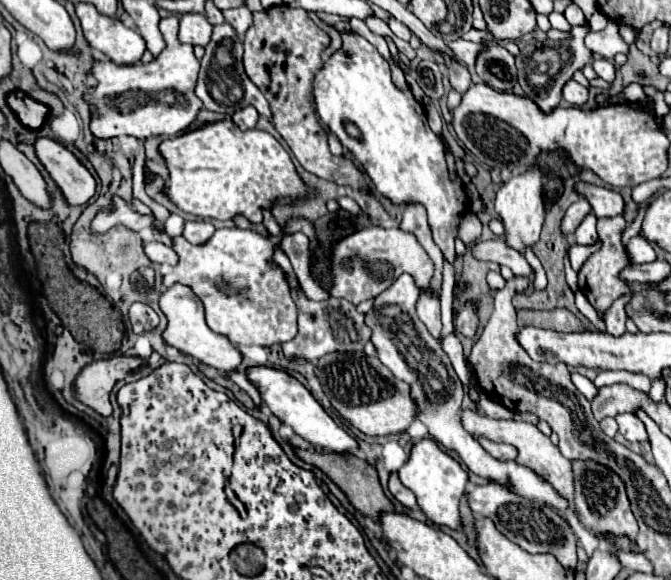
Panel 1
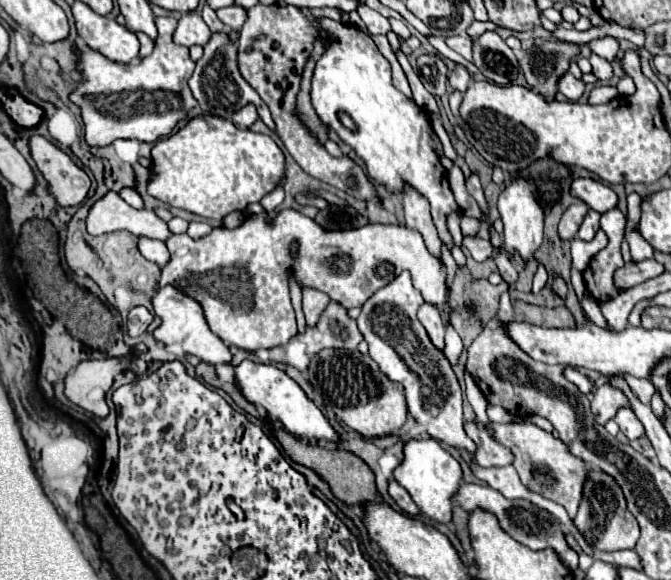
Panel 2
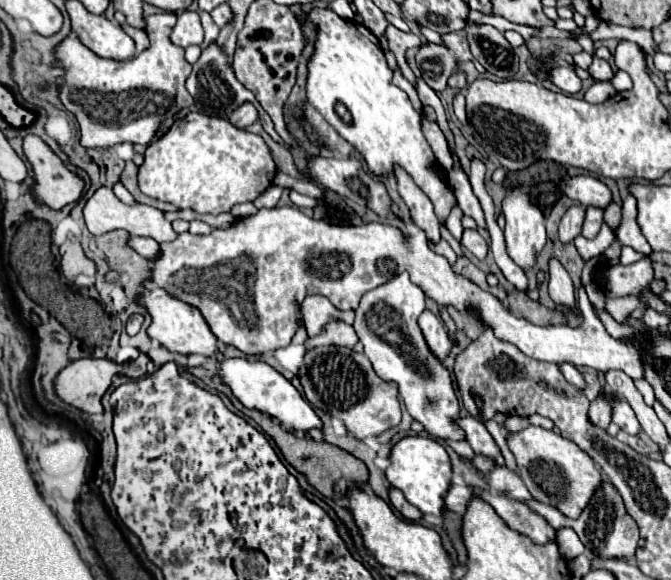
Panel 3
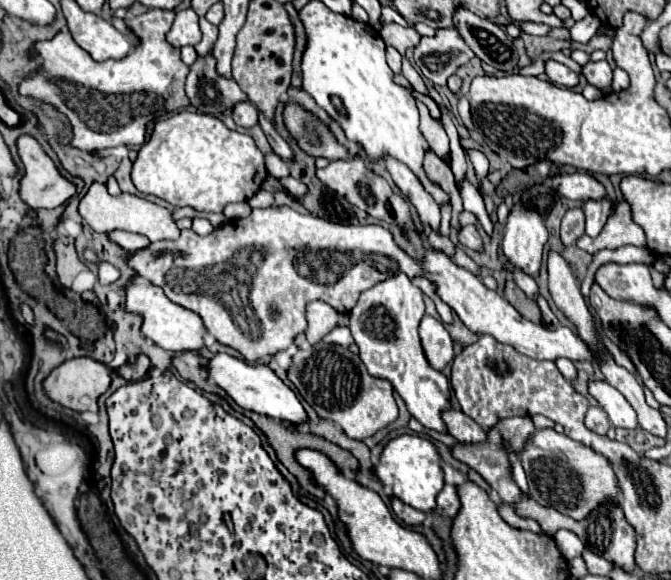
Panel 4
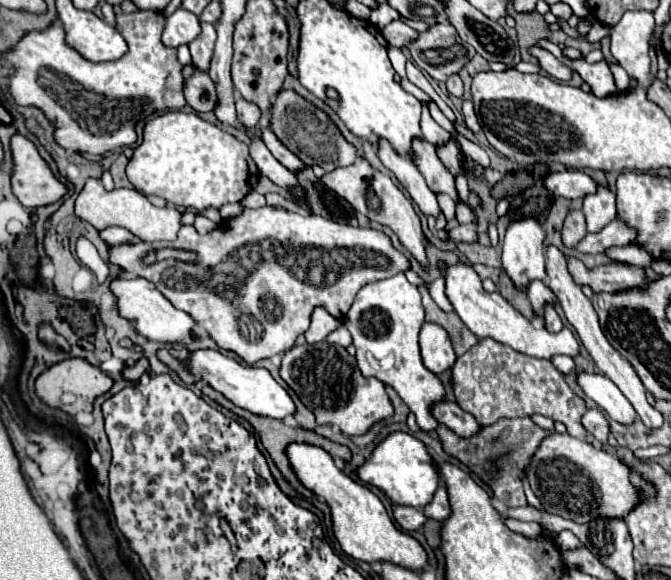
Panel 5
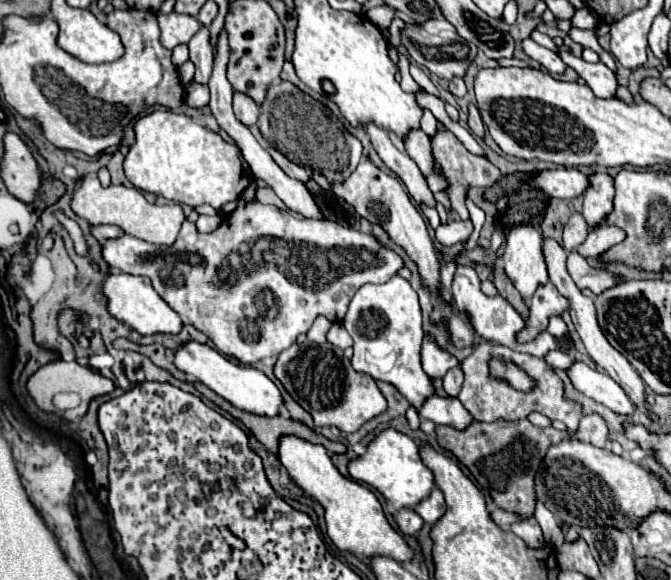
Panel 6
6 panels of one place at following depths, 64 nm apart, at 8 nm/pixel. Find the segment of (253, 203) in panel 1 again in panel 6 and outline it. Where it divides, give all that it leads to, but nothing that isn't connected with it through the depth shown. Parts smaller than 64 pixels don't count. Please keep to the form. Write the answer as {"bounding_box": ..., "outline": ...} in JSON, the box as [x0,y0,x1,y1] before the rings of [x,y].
{"bounding_box":[124,110,246,208],"outline":[[[156,110],[136,122],[136,144],[130,148],[124,160],[126,178],[142,192],[152,192],[156,196],[164,196],[178,204],[188,204],[192,208],[210,204],[212,208],[220,208],[232,200],[238,200],[246,188],[238,188],[242,182],[242,152],[234,142],[226,142],[220,134],[200,126],[186,114],[176,114],[170,110]]]}

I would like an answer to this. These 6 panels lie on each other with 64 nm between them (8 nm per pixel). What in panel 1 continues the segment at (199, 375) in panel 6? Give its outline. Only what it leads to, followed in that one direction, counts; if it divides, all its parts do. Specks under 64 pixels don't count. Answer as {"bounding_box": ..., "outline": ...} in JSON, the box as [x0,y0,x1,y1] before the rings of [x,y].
{"bounding_box":[248,368,358,454],"outline":[[[250,368],[248,378],[258,386],[262,400],[268,404],[270,412],[278,416],[284,424],[288,424],[298,436],[308,440],[314,446],[320,446],[324,450],[336,452],[336,454],[348,454],[358,448],[358,440],[350,436],[344,428],[340,428],[332,416],[318,404],[318,400],[310,394],[308,388],[304,388],[294,376],[288,372],[276,370],[276,368]]]}

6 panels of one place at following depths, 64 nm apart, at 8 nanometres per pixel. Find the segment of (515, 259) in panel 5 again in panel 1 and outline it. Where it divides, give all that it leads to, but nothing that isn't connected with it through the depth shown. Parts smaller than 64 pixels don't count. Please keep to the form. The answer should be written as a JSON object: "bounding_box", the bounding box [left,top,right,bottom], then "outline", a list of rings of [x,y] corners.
{"bounding_box":[496,164,544,252],"outline":[[[538,164],[528,166],[524,172],[512,174],[508,182],[496,192],[496,212],[500,214],[506,228],[506,244],[524,252],[526,246],[538,242],[542,224],[544,224],[544,200],[542,200],[542,178],[544,170]]]}

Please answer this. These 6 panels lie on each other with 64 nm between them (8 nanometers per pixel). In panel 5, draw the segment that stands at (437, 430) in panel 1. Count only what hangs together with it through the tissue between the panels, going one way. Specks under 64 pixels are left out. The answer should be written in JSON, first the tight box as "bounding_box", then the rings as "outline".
{"bounding_box":[344,272,446,432],"outline":[[[402,272],[392,278],[364,286],[358,292],[348,316],[344,318],[344,324],[350,330],[356,346],[358,366],[364,376],[374,376],[384,384],[390,384],[406,402],[406,406],[414,412],[418,426],[424,432],[430,432],[438,428],[438,422],[430,410],[436,402],[444,400],[446,390],[440,378],[422,364],[418,346],[422,322],[424,308],[420,302],[420,292],[406,280]]]}

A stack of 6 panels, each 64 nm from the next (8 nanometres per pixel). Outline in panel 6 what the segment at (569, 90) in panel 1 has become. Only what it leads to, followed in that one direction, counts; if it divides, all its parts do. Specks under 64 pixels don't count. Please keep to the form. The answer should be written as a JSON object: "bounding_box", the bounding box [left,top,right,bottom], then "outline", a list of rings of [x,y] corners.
{"bounding_box":[522,38,566,74],"outline":[[[526,38],[526,40],[522,42],[522,48],[524,48],[524,52],[526,52],[532,60],[540,62],[550,74],[564,74],[566,64],[564,64],[552,50],[536,44],[532,38]]]}

